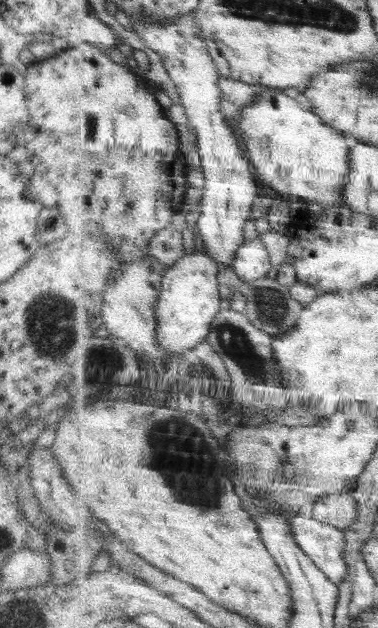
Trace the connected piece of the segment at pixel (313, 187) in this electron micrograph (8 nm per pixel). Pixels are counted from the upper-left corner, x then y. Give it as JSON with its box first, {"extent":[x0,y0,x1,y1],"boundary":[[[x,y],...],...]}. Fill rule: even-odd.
{"extent":[235,89,354,209],"boundary":[[[267,89],[249,106],[242,107],[239,122],[235,125],[238,136],[246,142],[249,159],[259,177],[271,189],[294,199],[304,199],[320,204],[323,209],[345,205],[345,185],[348,184],[352,166],[354,143],[348,136],[327,125],[317,112],[304,109],[296,98],[281,89]]]}

